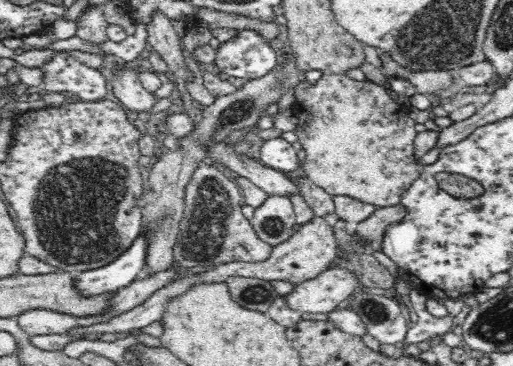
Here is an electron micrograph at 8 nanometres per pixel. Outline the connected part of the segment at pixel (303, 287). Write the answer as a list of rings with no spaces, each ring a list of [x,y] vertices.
[[[344,266],[331,267],[317,274],[313,279],[303,280],[293,285],[292,290],[285,294],[283,301],[288,308],[300,314],[329,314],[343,306],[348,295],[351,295],[356,288],[361,287],[359,280],[349,269]]]

